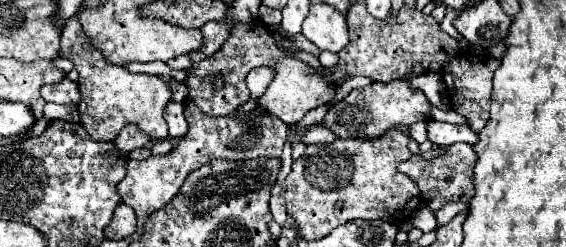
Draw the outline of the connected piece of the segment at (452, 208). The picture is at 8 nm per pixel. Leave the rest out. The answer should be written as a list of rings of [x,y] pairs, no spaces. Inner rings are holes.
[[[447,202],[443,208],[436,213],[437,226],[443,226],[459,212],[465,212],[467,210],[467,204],[463,202]]]

